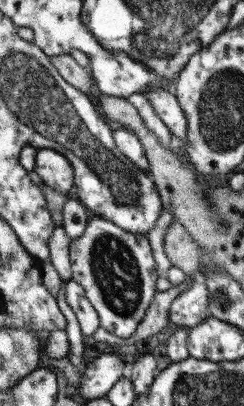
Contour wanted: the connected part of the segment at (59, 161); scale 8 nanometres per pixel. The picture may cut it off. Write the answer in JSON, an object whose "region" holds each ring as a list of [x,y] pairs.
{"region":[[[53,149],[36,150],[33,171],[40,177],[41,183],[50,189],[60,193],[75,192],[72,168],[61,153]]]}

